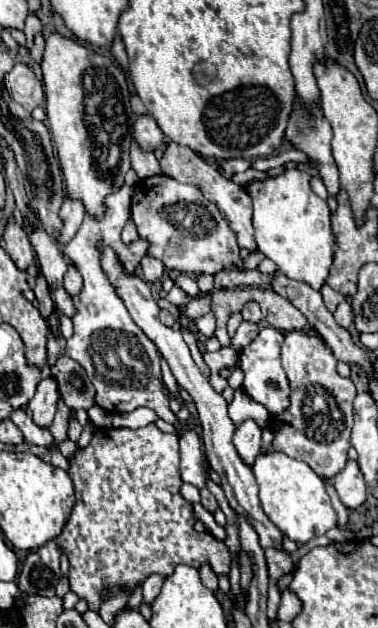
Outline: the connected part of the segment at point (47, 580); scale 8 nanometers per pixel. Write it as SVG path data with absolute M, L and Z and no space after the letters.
M49 540L41 548L31 550L25 562L21 564L17 578L17 586L21 594L55 596L55 586L61 578L59 558L61 558L61 550L55 544L55 540Z

